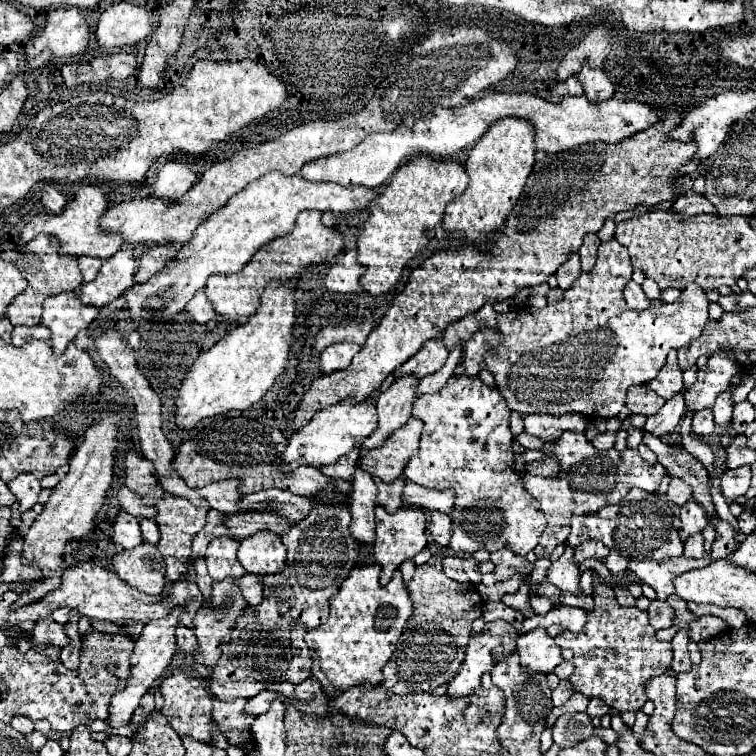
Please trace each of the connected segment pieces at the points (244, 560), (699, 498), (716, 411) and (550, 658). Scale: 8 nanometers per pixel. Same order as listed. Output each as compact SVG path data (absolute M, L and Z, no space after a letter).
M261 530L255 536L241 540L237 558L247 572L263 576L263 574L277 574L283 570L285 552L287 548L277 534Z
M645 434L643 442L657 454L659 464L665 466L669 476L677 476L693 488L695 502L699 502L707 510L707 516L713 518L715 516L715 504L711 500L709 474L707 474L705 466L693 454L689 454L687 450L673 450L671 446L667 446L657 436Z
M731 390L719 394L719 398L715 400L715 404L711 406L713 412L713 420L715 426L727 426L731 422L731 412L733 412L733 400L731 400Z
M543 628L521 634L517 638L517 654L527 672L551 672L563 660L561 648Z

